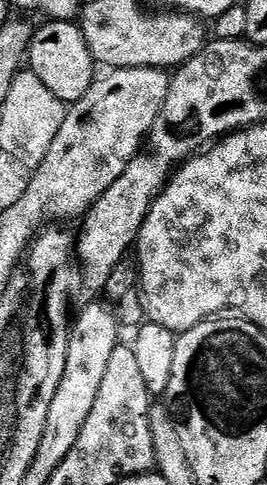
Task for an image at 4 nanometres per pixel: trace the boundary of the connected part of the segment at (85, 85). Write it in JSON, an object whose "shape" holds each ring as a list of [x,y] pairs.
{"shape":[[[45,21],[45,26],[35,27],[28,43],[28,52],[26,55],[27,65],[31,71],[38,76],[38,79],[65,104],[73,104],[82,100],[88,89],[91,88],[94,79],[98,74],[97,63],[92,60],[92,53],[86,44],[86,40],[80,32],[80,27],[75,21]]]}

